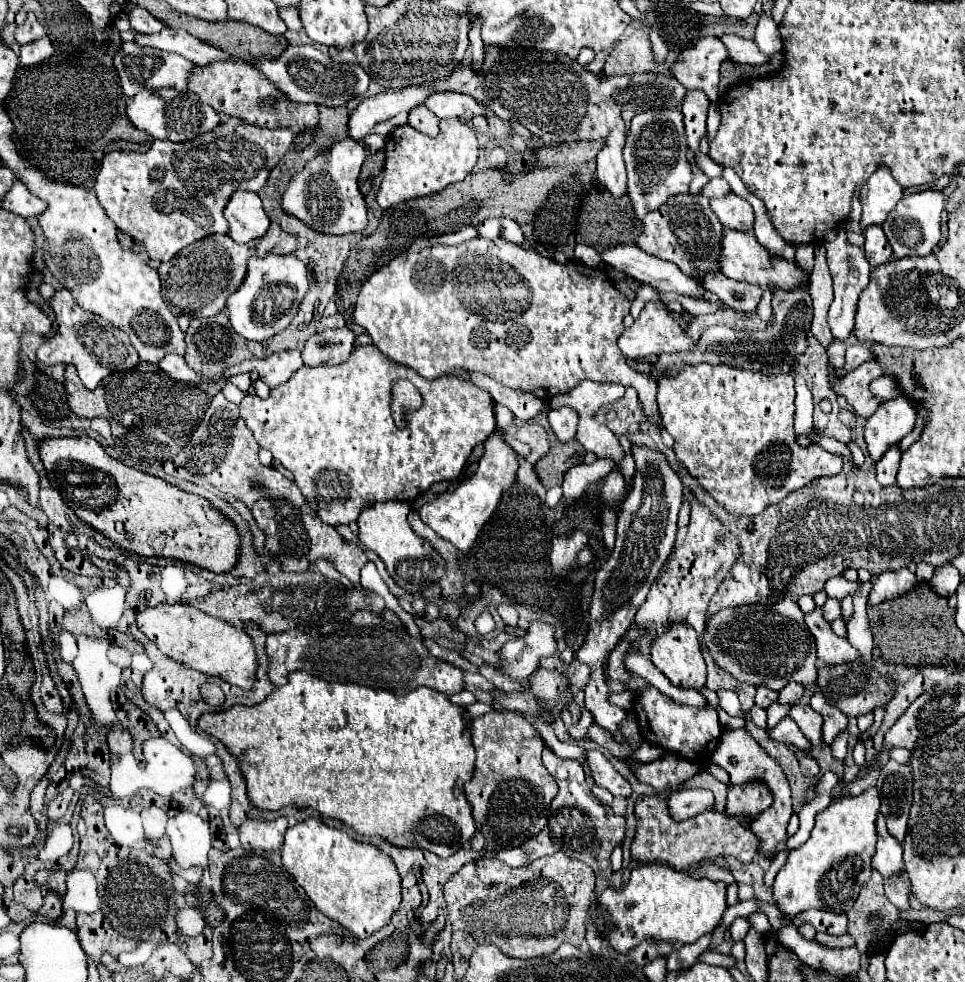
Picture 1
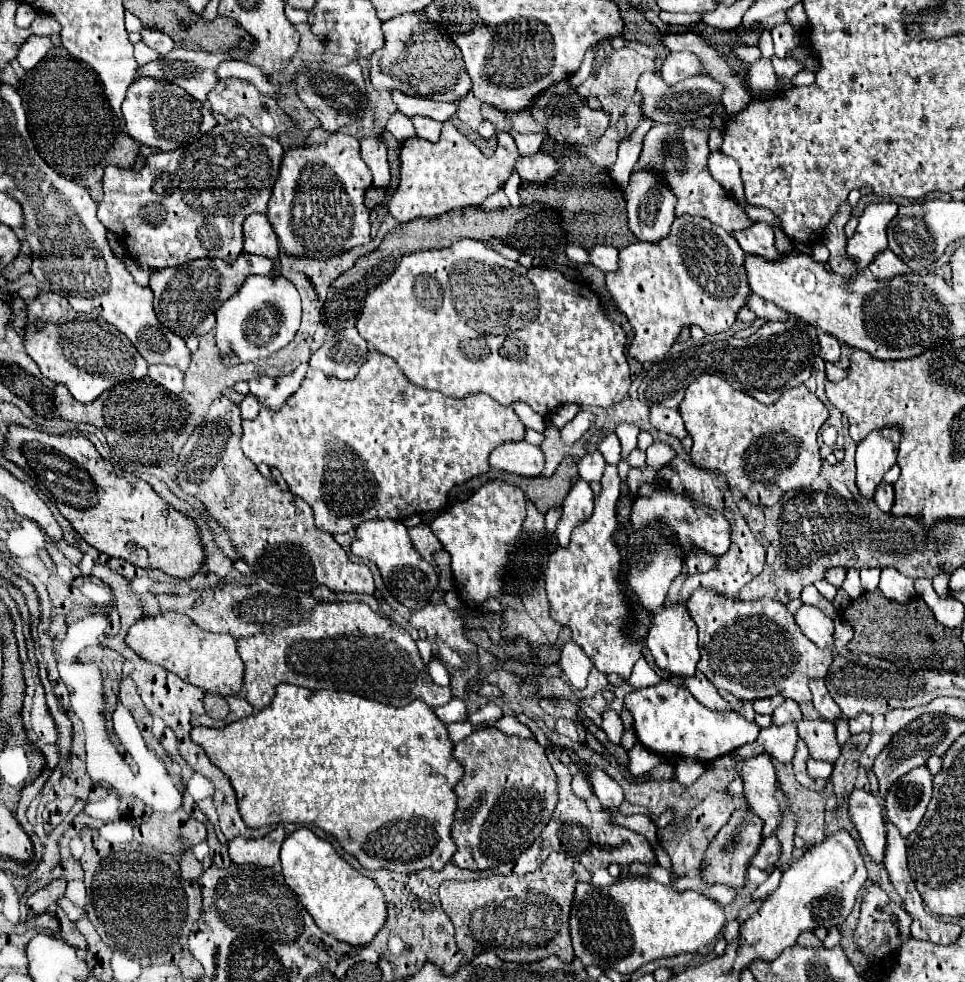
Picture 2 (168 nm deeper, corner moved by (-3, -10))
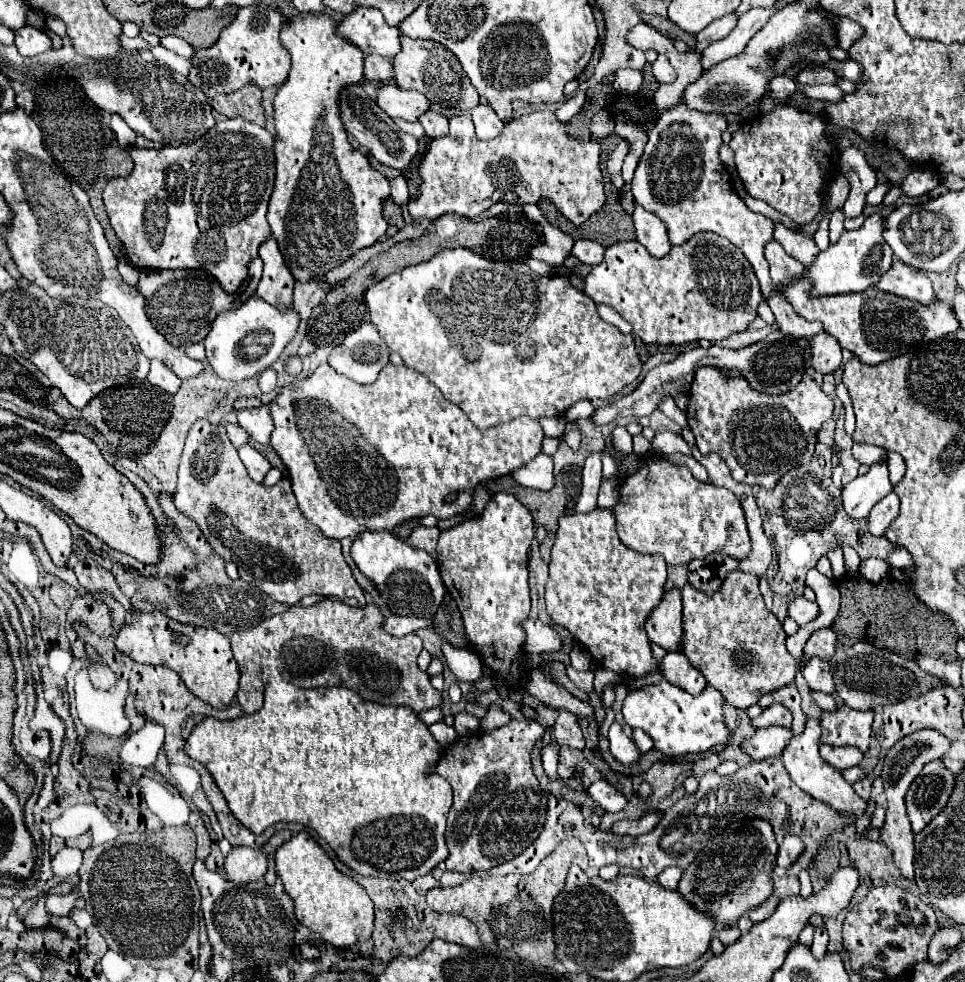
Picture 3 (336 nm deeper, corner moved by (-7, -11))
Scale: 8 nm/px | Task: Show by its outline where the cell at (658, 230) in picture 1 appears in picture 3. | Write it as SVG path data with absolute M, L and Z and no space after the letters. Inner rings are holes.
M697 233L693 235L687 243L683 243L683 247L673 247L669 251L669 255L665 255L663 259L657 259L657 257L651 257L647 253L647 249L637 243L637 241L621 241L621 243L615 243L611 247L605 249L605 259L595 265L591 269L591 273L585 277L585 293L593 299L593 303L605 303L605 305L611 305L623 319L627 319L631 325L633 325L633 333L637 337L643 339L643 343L657 343L657 345L683 345L683 343L691 343L691 341L699 341L699 339L709 339L711 343L719 343L721 339L729 337L731 333L739 333L739 331L745 331L757 317L757 307L759 303L763 301L763 295L761 295L761 289L759 289L759 283L757 283L757 277L753 273L753 267L751 263L741 255L741 251L731 245L727 239L715 235L715 233Z

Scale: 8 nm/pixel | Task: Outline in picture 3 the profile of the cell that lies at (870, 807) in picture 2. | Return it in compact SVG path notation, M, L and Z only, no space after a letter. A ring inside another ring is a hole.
M805 717L805 729L801 735L793 735L793 739L785 745L785 751L781 753L783 765L789 773L789 777L797 783L799 789L803 789L805 793L813 795L815 799L821 799L833 807L839 807L843 811L855 811L859 815L863 815L863 811L859 811L859 807L867 809L867 803L863 799L857 797L857 793L853 791L853 787L843 779L841 771L837 771L835 767L831 767L829 763L825 763L819 755L819 737L821 737L821 727L819 721L815 717Z

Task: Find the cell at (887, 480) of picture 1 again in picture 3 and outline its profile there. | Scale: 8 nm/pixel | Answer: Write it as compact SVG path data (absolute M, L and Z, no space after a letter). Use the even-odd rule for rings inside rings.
M891 491L887 497L883 497L869 513L869 533L873 537L881 537L885 529L891 525L891 521L899 515L899 497Z

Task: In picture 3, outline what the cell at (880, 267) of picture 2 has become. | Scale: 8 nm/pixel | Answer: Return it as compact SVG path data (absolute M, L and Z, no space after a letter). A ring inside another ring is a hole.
M899 259L893 261L893 267L883 275L877 289L917 301L919 305L929 305L935 301L931 281L921 271L915 271L913 267L901 263Z

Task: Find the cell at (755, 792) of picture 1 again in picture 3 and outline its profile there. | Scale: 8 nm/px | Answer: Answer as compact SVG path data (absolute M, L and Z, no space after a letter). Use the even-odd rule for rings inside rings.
M749 819L749 821L729 823L719 835L709 839L709 843L699 851L697 859L683 871L677 891L697 911L713 917L717 925L735 927L741 915L745 915L747 911L761 905L773 893L771 873L775 867L775 859L777 859L777 841L775 841L775 833L767 821Z

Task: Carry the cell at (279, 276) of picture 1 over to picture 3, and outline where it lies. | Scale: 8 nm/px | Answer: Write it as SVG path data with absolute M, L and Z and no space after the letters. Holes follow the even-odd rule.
M251 295L237 311L225 311L215 317L211 331L203 341L207 351L207 363L225 381L239 383L251 379L265 371L273 361L277 361L285 345L293 339L295 331L297 313L293 309L281 313L257 295Z

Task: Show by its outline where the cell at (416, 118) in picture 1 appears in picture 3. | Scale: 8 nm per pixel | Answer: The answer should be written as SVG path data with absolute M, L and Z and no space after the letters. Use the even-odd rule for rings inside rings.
M427 111L425 115L421 115L421 117L419 117L419 123L423 125L425 133L427 133L431 139L443 137L443 135L449 133L449 121L447 121L443 115L435 113L435 111Z

